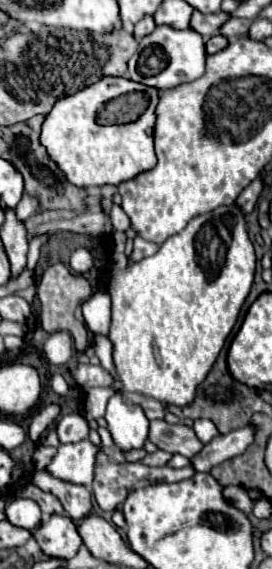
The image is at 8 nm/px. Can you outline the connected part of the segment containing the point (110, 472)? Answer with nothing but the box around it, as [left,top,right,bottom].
[92,452,194,512]

